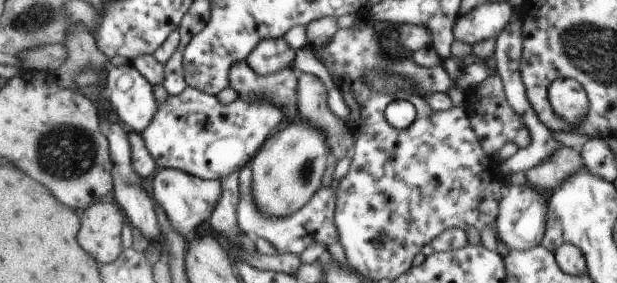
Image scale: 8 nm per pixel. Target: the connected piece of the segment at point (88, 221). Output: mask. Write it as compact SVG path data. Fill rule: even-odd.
M112 198L95 202L80 212L79 245L100 264L114 262L121 251L121 231L126 216Z

